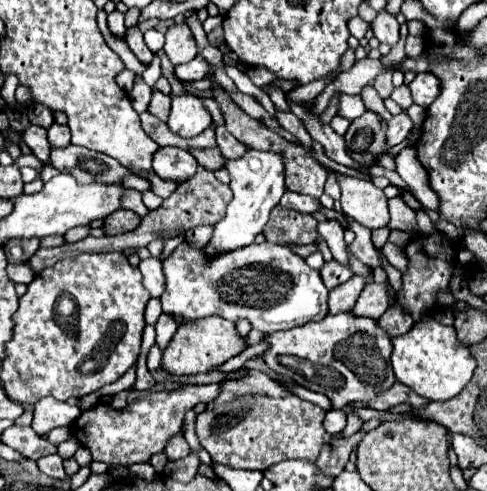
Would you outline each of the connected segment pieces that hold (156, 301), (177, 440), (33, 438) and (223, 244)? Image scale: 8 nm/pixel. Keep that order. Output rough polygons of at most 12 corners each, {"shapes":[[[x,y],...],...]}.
{"shapes":[[[151,298],[145,309],[145,322],[154,325],[161,314],[160,298]],[[176,433],[168,439],[164,451],[170,461],[190,453],[190,445]],[[12,425],[2,443],[36,461],[58,449],[30,427]],[[274,153],[228,161],[234,199],[206,257],[250,245],[280,203],[284,165]]]}

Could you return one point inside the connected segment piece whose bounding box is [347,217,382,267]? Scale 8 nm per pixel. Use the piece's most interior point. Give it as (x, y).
(362, 247)

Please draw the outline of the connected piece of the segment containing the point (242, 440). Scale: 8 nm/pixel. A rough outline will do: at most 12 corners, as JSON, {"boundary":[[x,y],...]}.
{"boundary":[[260,371],[196,417],[212,461],[316,461],[326,415]]}

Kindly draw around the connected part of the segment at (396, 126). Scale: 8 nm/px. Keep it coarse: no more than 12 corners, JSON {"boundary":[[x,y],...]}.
{"boundary":[[406,113],[394,115],[388,123],[386,147],[394,145],[404,141],[410,133],[412,121]]}

